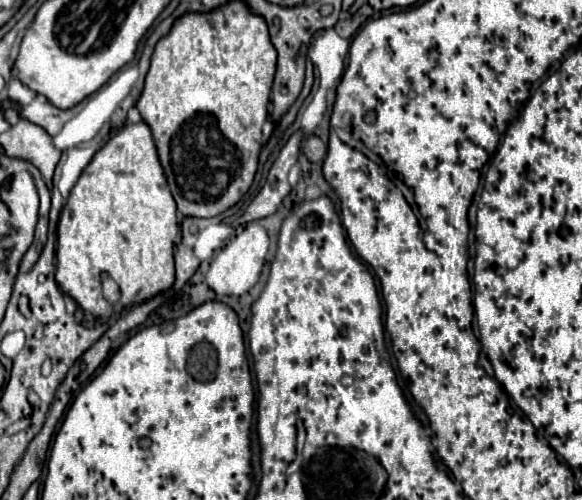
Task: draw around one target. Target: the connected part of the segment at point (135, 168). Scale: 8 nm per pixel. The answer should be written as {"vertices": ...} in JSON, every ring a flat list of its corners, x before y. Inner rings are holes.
{"vertices":[[145,122,135,126,127,124,121,130,113,130,109,142,93,156,89,166,83,170,81,178,71,190,71,196,59,218,59,236,57,236,57,272,55,280,63,294,67,294,75,304,93,314,93,318,111,318,121,312,153,298,159,292,165,292,175,282,173,266,173,246,177,226,177,206,169,194,167,178,163,174,157,150,151,138,151,130],[107,272,121,288,119,304,111,306,101,294,101,274]]}

